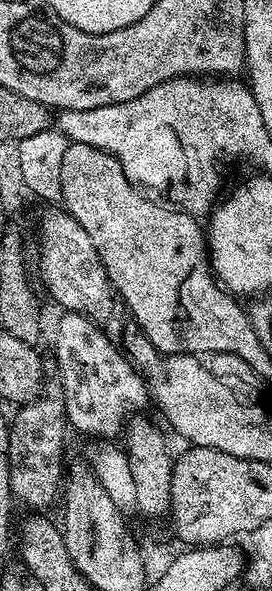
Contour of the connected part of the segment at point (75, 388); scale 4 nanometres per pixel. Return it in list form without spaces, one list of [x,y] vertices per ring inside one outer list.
[[[65,312],[57,322],[57,366],[61,369],[60,393],[65,400],[68,425],[81,434],[90,434],[93,440],[113,440],[125,430],[134,416],[147,406],[147,384],[141,380],[132,362],[125,357],[120,345],[86,314]]]

